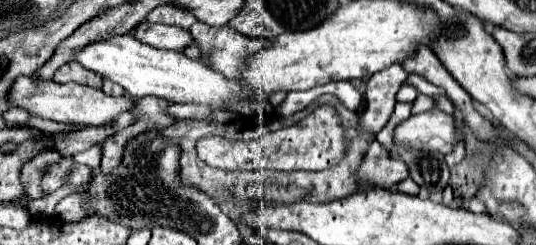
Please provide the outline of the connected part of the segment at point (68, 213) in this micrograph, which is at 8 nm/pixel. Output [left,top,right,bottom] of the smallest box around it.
[55,194,87,222]

